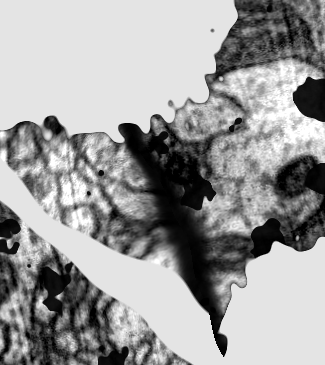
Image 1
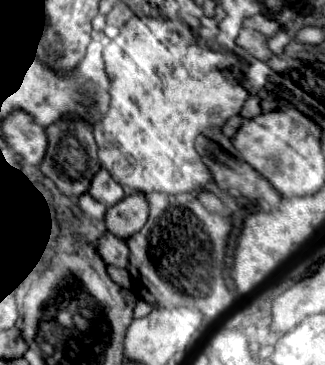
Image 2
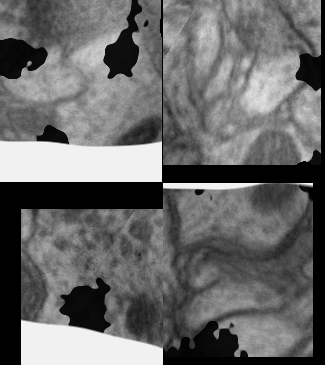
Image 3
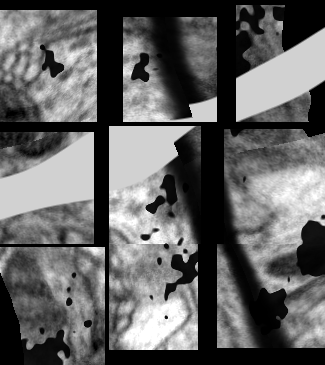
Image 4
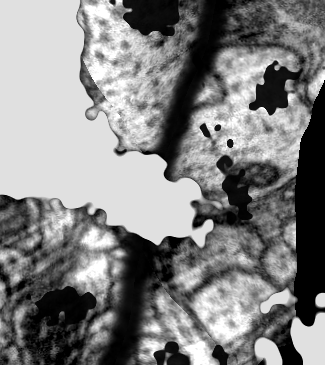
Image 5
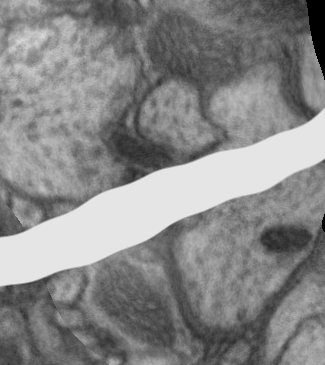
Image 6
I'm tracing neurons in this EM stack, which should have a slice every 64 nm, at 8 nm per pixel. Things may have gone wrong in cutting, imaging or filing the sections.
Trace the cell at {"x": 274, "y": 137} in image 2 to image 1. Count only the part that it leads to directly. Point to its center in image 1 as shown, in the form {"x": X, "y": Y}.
{"x": 193, "y": 114}

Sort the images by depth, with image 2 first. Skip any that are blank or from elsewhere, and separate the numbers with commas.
2, 6, 5, 4, 3, 1

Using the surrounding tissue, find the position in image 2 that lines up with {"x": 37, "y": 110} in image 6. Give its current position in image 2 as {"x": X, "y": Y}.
{"x": 150, "y": 115}

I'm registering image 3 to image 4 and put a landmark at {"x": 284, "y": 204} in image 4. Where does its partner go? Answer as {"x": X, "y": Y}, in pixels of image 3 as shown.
{"x": 91, "y": 73}

